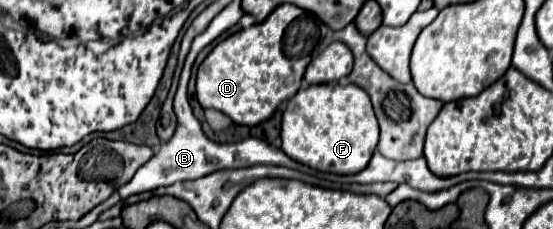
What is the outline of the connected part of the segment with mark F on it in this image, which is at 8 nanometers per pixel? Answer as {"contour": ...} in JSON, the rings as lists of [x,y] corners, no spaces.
{"contour":[[[318,84],[298,90],[282,114],[282,152],[320,172],[358,174],[372,158],[378,142],[378,122],[368,94],[358,86]]]}

